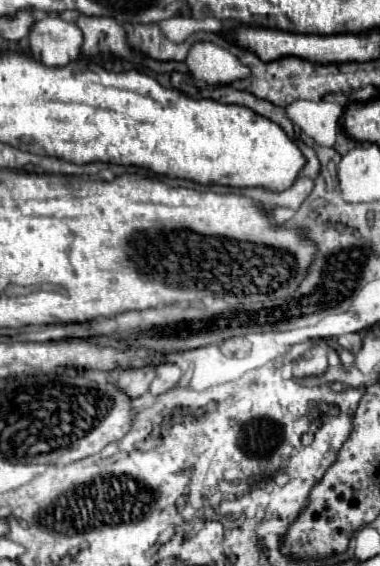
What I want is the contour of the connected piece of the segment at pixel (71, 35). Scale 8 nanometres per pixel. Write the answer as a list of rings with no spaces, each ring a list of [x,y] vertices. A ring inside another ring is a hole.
[[[45,16],[43,20],[37,20],[29,32],[31,56],[45,66],[65,66],[69,64],[69,60],[75,60],[81,50],[81,40],[83,40],[83,34],[77,28],[77,24],[65,22],[59,16]]]

